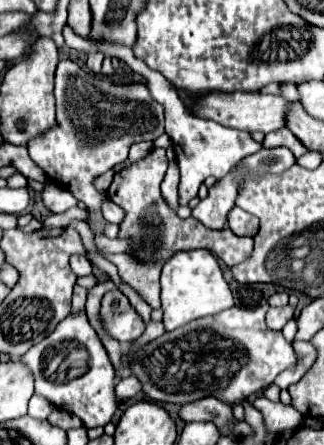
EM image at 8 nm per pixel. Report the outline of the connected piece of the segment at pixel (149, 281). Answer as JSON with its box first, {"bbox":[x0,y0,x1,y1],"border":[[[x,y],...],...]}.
{"bbox":[107,253,161,309],"border":[[[125,253],[109,254],[107,259],[118,267],[122,281],[131,286],[153,309],[161,307],[161,263],[145,263]]]}

